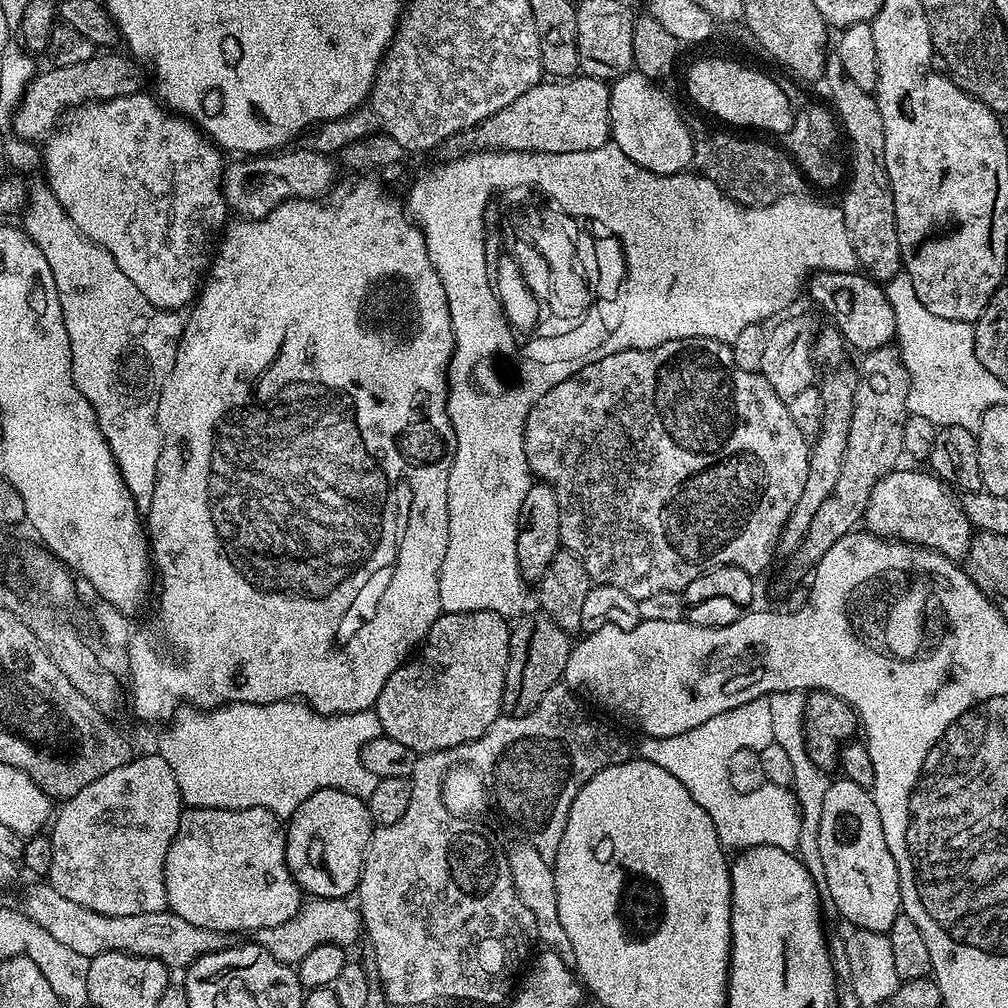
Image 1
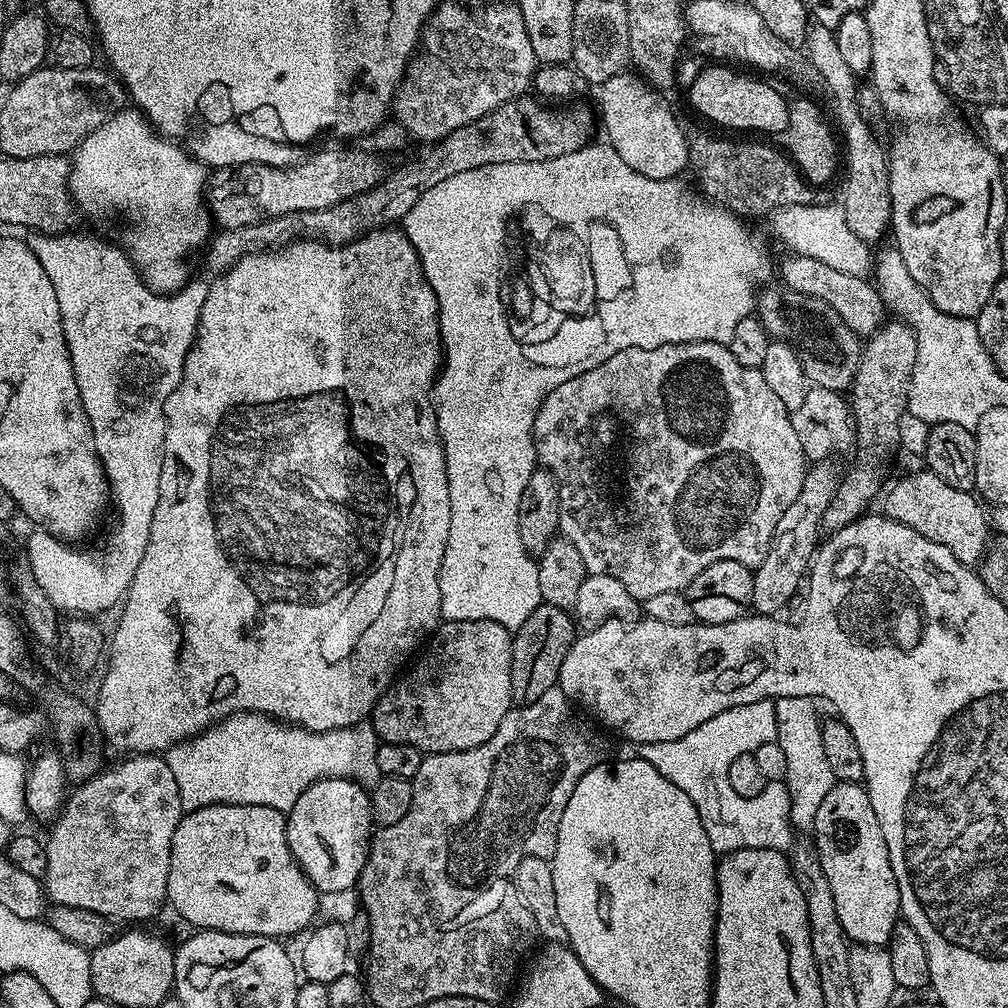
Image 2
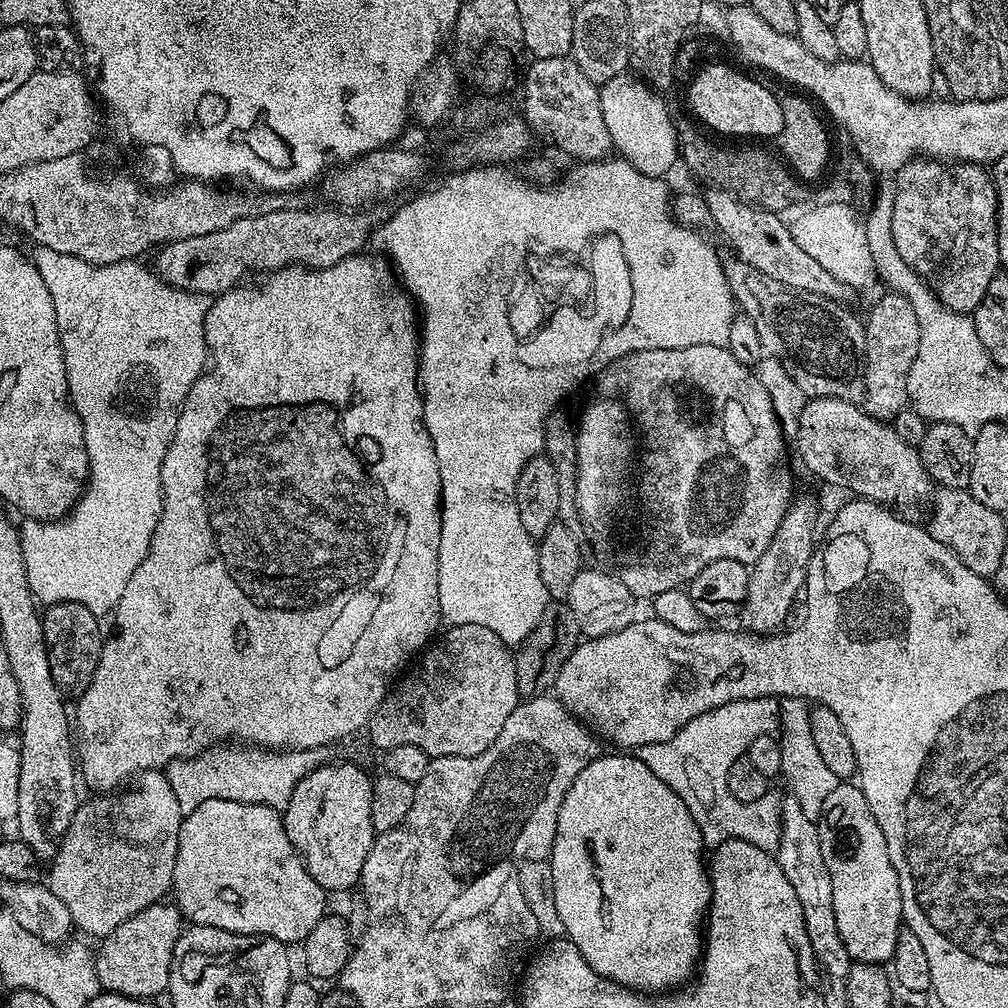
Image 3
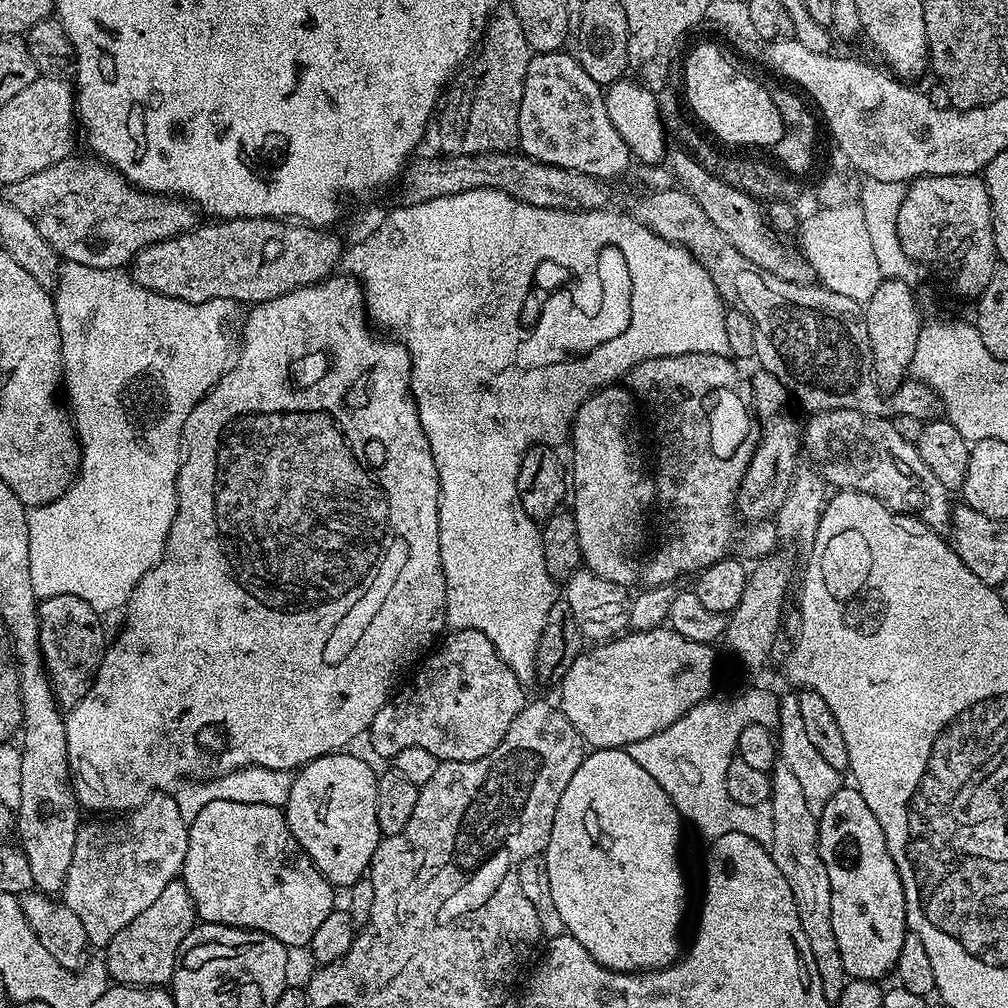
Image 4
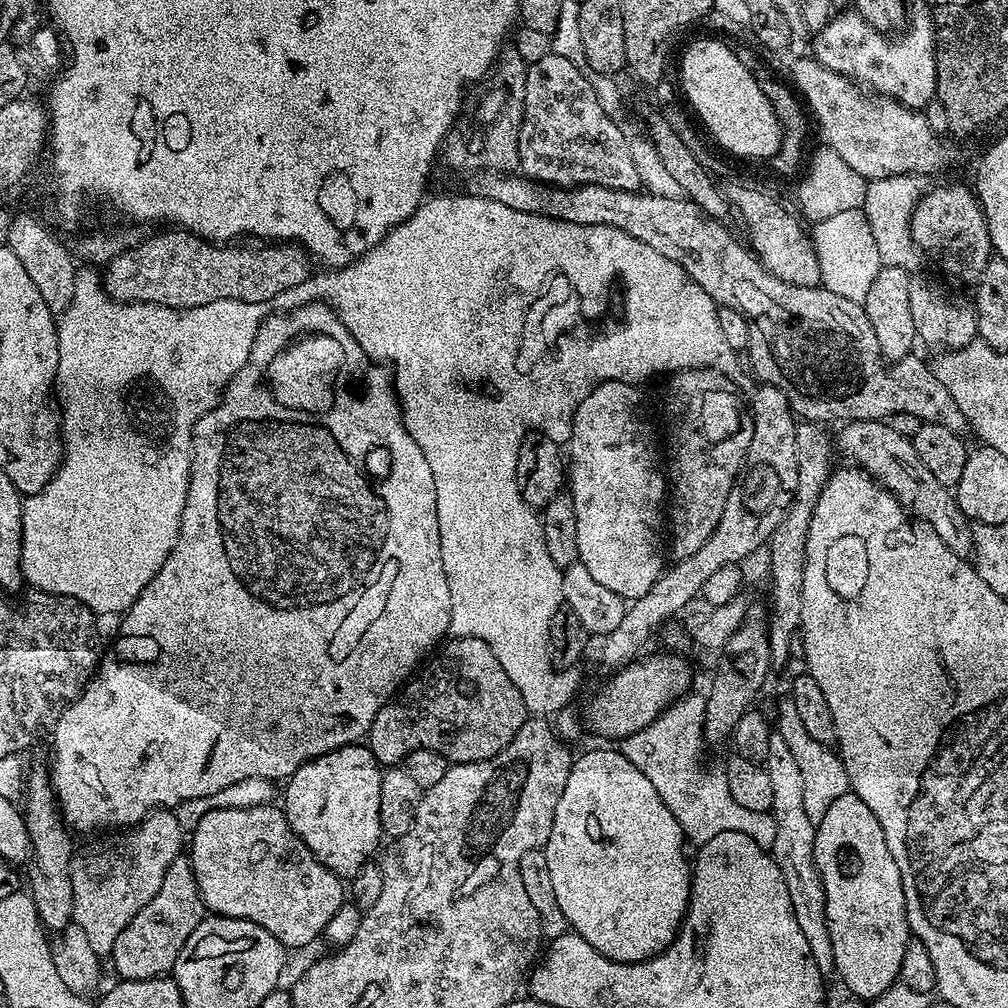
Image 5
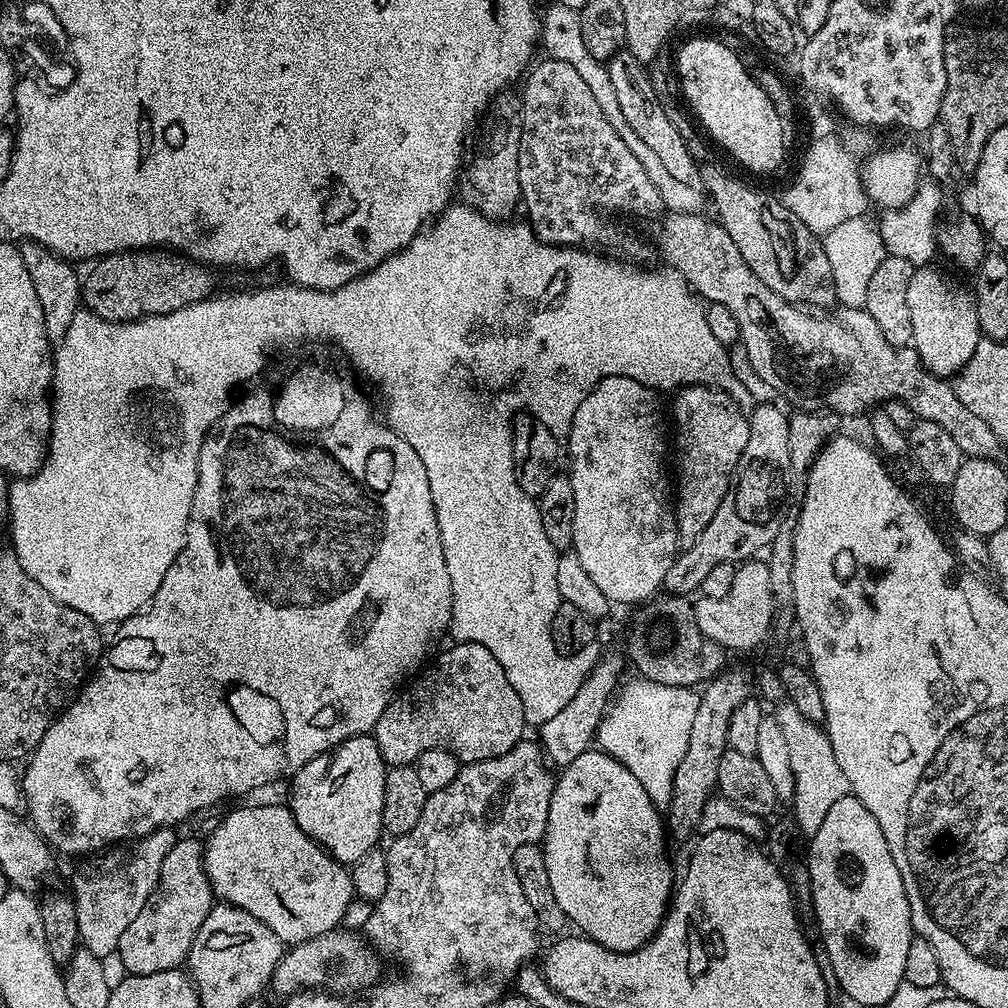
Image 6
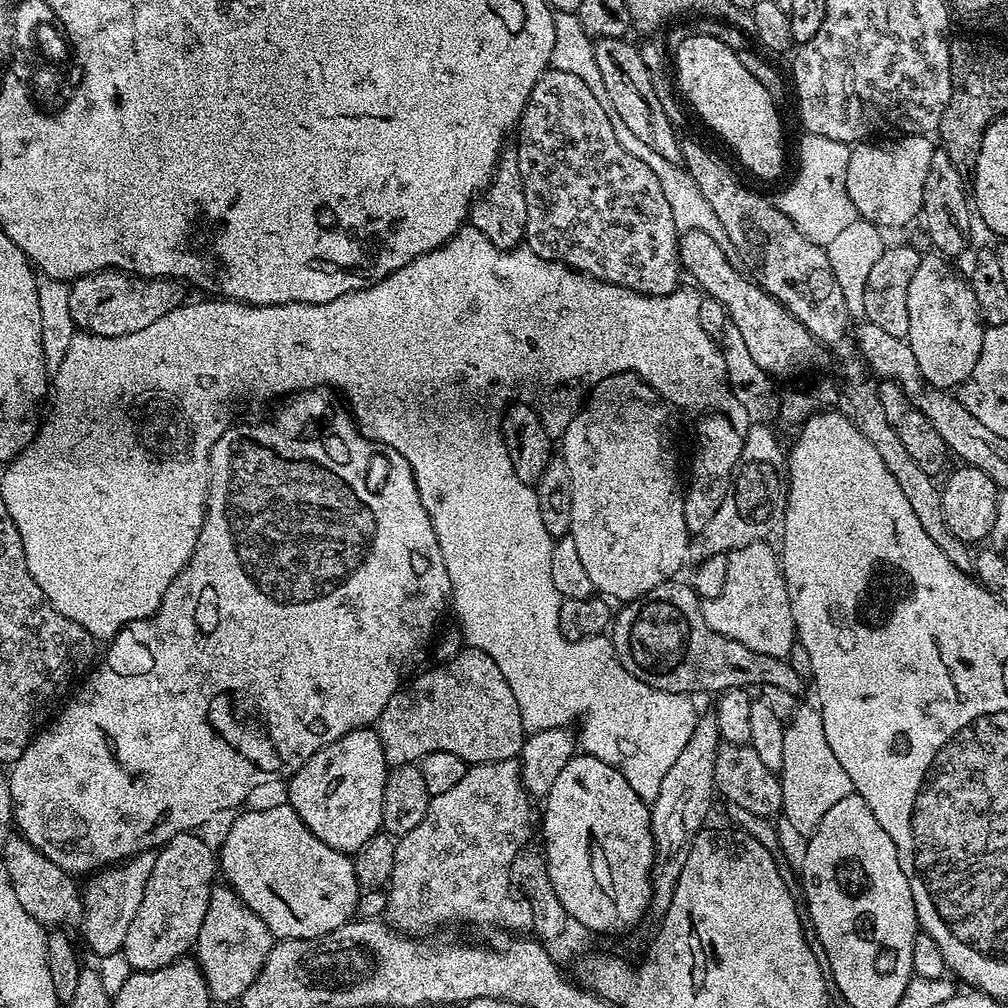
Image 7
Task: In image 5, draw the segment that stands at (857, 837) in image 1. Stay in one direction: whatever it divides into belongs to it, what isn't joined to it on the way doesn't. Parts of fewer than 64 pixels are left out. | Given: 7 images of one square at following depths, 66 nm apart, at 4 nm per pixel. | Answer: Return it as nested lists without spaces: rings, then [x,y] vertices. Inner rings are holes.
[[[849,790],[842,794],[842,798],[837,798],[816,824],[814,858],[824,887],[830,946],[834,946],[835,975],[844,979],[853,997],[871,1002],[898,980],[902,954],[906,954],[906,942],[910,938],[908,900],[902,890],[898,862],[894,862],[886,846],[884,828],[878,826],[876,812],[870,810],[870,806],[862,802],[855,792]]]

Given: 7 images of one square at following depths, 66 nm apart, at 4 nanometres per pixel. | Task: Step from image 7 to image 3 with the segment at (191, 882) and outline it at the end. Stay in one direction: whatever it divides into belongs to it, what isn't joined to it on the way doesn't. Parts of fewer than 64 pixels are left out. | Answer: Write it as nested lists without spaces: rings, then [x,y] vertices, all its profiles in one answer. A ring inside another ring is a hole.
[[[172,902],[151,904],[146,906],[146,910],[126,918],[126,922],[122,922],[122,926],[118,926],[108,936],[99,941],[100,949],[95,949],[97,976],[101,989],[130,998],[138,998],[139,1000],[150,1000],[159,997],[159,992],[160,995],[167,993],[174,946],[178,942],[181,931],[182,917],[180,909]]]

